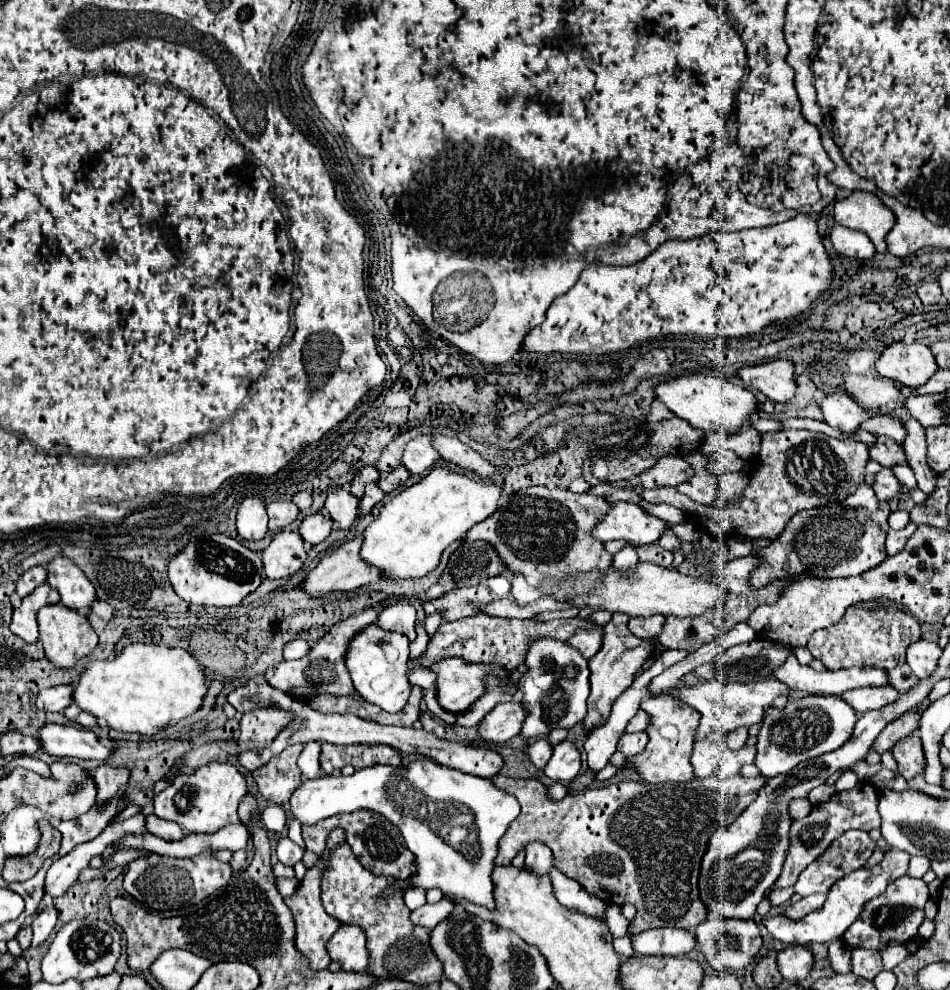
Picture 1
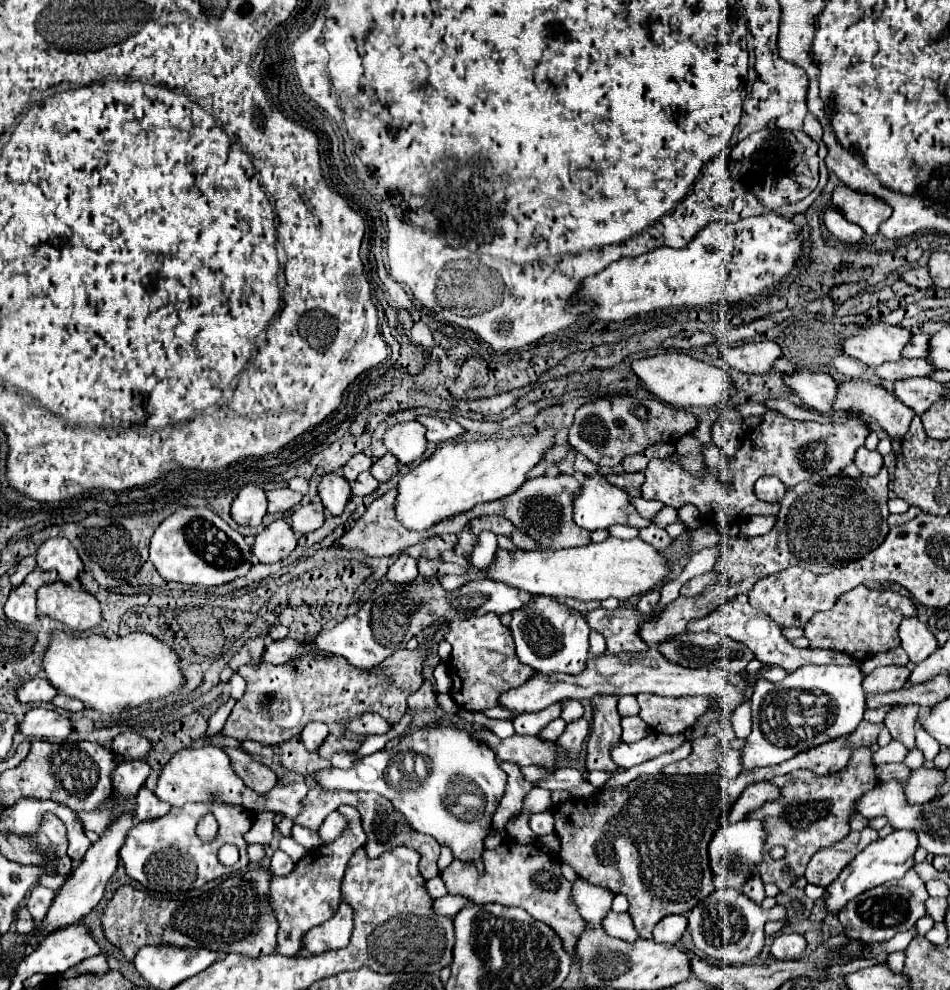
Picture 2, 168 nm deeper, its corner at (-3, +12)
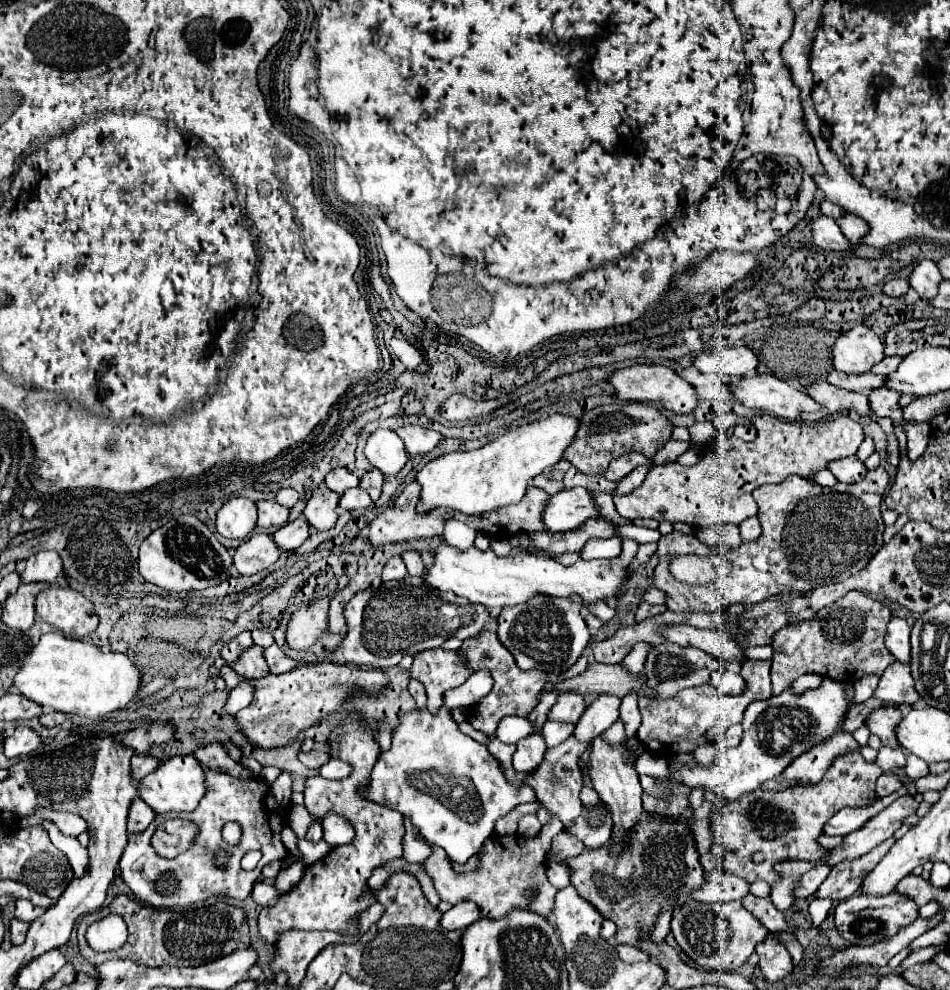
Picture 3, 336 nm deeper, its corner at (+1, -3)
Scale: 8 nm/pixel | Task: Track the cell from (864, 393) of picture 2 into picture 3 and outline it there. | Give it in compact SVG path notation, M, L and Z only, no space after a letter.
M814 381L810 387L804 389L806 395L810 395L820 409L810 413L810 415L802 415L802 419L806 423L818 423L838 411L844 409L852 409L856 413L868 413L868 397L864 393L854 393L854 391L846 391L846 389L838 389L826 381Z

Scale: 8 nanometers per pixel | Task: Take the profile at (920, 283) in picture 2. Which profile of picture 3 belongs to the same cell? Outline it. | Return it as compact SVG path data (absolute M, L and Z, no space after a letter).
M890 279L882 285L882 293L886 293L888 297L902 297L908 289L910 285L906 279Z

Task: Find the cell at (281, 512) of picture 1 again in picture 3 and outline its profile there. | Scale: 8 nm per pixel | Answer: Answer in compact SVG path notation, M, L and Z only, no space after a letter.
M256 501L258 507L258 527L262 529L274 529L288 521L288 507L278 505L276 501Z

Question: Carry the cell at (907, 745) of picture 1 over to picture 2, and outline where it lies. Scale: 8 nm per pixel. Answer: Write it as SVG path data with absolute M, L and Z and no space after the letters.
M916 704L894 706L884 720L884 726L890 730L892 738L900 740L908 750L912 750L916 746L914 726L918 722L918 710L920 710L920 706L916 706Z

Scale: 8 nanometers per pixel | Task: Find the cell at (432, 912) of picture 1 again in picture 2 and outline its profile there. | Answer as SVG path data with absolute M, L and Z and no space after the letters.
M446 894L446 896L434 900L434 912L438 912L440 916L454 916L454 914L458 914L466 906L466 902L468 900L462 898L462 896Z

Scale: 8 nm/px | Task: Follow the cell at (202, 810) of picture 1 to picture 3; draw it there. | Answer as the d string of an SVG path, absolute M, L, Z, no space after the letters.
M180 755L170 757L158 765L156 771L146 775L138 783L140 797L156 811L156 813L180 813L180 811L194 811L202 795L206 793L204 787L204 771L202 765L196 761L194 755Z

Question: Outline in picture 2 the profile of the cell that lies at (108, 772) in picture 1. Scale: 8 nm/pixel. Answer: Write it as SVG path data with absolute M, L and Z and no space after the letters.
M120 734L112 740L110 746L110 750L124 760L144 760L150 748L150 742L138 734Z

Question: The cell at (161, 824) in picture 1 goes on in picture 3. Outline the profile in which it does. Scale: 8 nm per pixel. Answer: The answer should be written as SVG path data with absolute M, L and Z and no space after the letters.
M134 797L134 803L130 803L130 815L128 815L128 833L142 833L152 821L156 813L142 803L140 797Z

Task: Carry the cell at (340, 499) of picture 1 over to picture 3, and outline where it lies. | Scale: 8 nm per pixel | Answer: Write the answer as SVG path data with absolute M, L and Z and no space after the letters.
M320 485L318 489L312 491L312 497L308 499L302 513L316 531L328 531L336 525L338 517L336 507L338 507L338 495L330 491L326 485Z

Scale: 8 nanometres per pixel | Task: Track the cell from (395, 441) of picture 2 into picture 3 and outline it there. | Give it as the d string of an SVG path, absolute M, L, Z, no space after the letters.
M376 429L368 437L364 455L384 475L396 475L408 461L404 441L390 429Z

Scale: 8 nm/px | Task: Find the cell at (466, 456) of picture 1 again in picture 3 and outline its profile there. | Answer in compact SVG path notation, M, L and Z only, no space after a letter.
M404 425L404 427L398 427L396 433L404 441L406 451L410 455L424 455L424 453L432 451L438 445L438 441L442 439L440 433L420 427L420 425Z

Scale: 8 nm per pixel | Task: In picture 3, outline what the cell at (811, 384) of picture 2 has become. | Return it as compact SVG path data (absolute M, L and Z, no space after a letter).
M774 375L742 377L738 383L730 383L730 391L744 407L788 421L802 421L800 413L812 413L818 409L818 403L814 403L806 393L790 387Z

